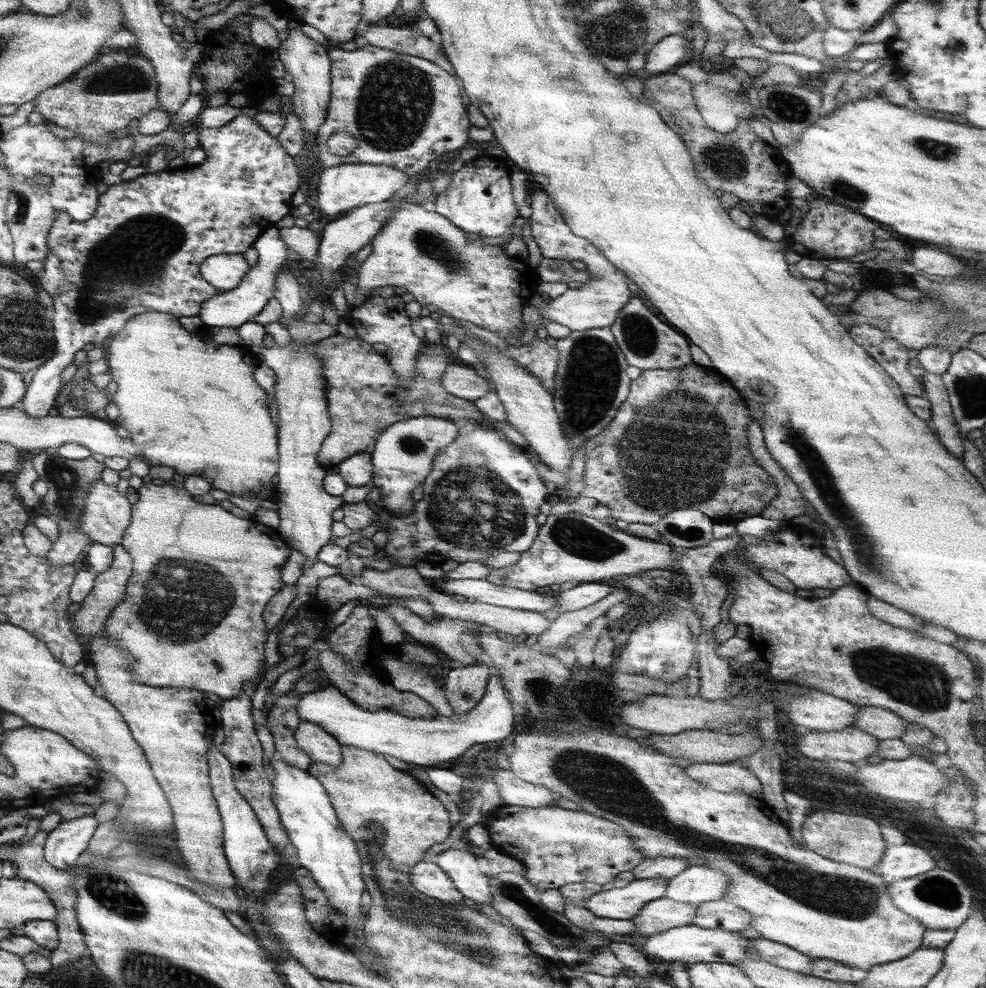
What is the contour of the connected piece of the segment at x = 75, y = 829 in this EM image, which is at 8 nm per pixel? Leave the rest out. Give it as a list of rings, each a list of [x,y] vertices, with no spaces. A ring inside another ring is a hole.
[[[94,814],[62,821],[46,837],[43,846],[44,860],[58,870],[72,868],[87,849],[97,826]]]

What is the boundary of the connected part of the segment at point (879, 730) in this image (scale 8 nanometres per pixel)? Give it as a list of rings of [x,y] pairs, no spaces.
[[[860,706],[854,726],[879,740],[900,739],[908,726],[901,716],[876,706]]]

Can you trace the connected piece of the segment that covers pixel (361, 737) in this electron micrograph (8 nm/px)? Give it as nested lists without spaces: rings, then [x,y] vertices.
[[[492,675],[489,678],[488,689],[484,693],[482,700],[466,714],[452,717],[438,716],[433,719],[410,718],[406,715],[398,714],[394,710],[366,709],[361,708],[357,703],[351,701],[347,695],[342,694],[337,685],[329,685],[327,688],[317,691],[311,691],[299,698],[296,705],[298,716],[301,722],[309,722],[323,728],[328,734],[331,734],[341,745],[358,748],[369,751],[374,754],[380,754],[384,757],[391,756],[406,762],[408,765],[420,765],[431,768],[437,768],[440,764],[445,766],[457,757],[463,754],[475,744],[484,744],[485,742],[496,742],[504,740],[510,736],[514,728],[514,712],[511,710],[510,699],[506,696],[507,691],[502,684],[500,675]]]

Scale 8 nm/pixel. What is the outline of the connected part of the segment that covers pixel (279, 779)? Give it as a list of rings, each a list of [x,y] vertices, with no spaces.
[[[276,753],[270,759],[270,764],[276,772],[272,780],[275,805],[290,839],[290,846],[296,848],[299,868],[306,869],[312,875],[314,882],[327,896],[327,901],[344,917],[346,931],[355,933],[356,925],[362,920],[360,898],[365,891],[356,843],[341,828],[332,801],[319,778],[307,770],[286,764]]]

